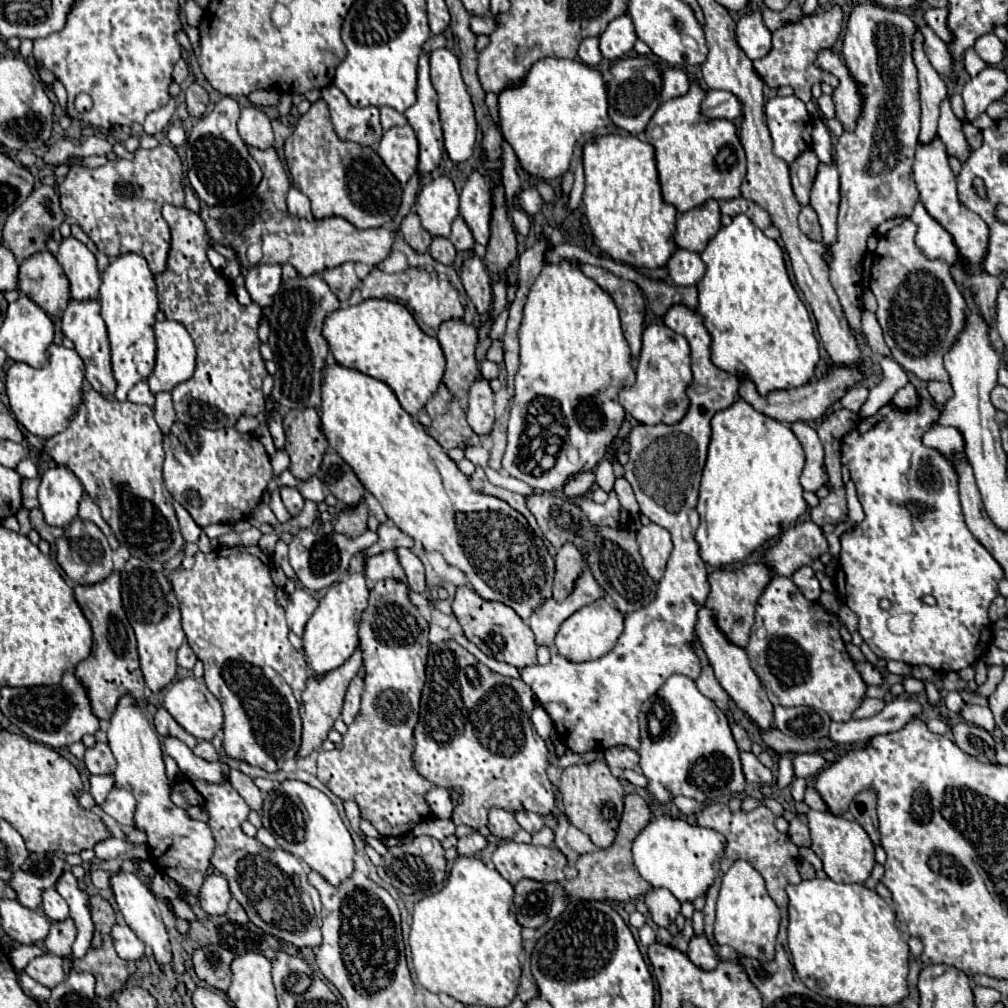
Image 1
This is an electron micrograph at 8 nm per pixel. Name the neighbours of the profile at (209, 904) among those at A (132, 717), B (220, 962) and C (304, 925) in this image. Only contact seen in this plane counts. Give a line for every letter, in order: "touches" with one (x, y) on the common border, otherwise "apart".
A: touches (200, 889)
B: apart
C: touches (226, 881)

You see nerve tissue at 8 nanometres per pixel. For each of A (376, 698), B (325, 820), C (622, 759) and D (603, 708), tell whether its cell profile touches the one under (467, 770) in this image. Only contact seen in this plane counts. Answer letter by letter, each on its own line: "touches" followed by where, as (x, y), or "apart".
A: touches (417, 721)
B: apart
C: apart
D: touches (527, 684)

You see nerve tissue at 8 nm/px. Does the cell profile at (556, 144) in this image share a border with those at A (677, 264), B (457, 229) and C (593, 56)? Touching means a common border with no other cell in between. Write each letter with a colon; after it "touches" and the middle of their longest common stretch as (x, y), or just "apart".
A: apart
B: apart
C: touches (585, 63)

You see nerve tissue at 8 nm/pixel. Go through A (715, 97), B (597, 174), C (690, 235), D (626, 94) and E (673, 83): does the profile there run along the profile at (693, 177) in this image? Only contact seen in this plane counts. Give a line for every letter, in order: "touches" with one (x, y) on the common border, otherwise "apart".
A: touches (713, 117)
B: touches (659, 179)
C: touches (700, 204)
D: touches (652, 116)
E: touches (679, 95)

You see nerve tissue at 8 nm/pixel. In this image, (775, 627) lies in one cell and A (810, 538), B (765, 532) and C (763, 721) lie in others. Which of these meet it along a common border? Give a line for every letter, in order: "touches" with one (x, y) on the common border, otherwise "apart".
A: touches (782, 575)
B: apart
C: touches (757, 678)

